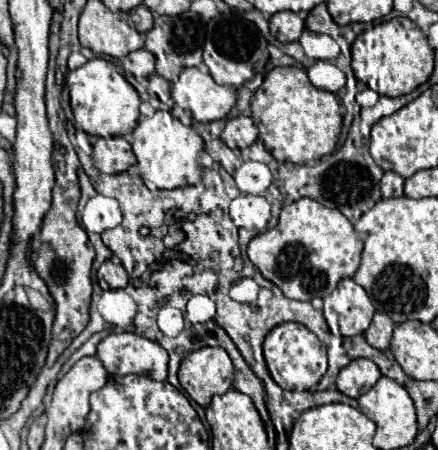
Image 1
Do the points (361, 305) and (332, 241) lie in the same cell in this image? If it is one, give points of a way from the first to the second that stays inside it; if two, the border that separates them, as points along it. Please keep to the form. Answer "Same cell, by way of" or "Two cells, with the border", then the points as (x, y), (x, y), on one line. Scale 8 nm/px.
Two cells, with the border (320, 301), (329, 296), (329, 294), (332, 294), (337, 284), (343, 278), (353, 277)

